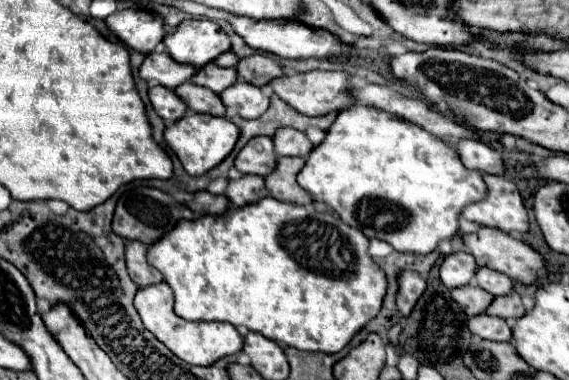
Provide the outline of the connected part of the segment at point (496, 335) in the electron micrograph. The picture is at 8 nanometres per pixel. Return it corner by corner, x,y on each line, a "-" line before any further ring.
483,313
483,315
471,317
467,325
469,325
471,333
479,335
481,339
489,339
489,341
511,341
513,339
509,321
505,321
501,317
491,317
491,315

